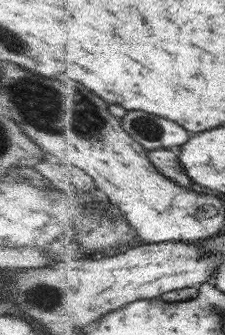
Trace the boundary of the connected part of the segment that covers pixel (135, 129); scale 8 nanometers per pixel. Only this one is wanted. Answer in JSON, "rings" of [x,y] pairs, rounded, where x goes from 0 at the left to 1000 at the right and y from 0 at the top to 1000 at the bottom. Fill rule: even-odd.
{"rings":[[[587,328],[547,349],[551,379],[662,451],[800,445],[862,400],[773,358],[636,328]]]}

